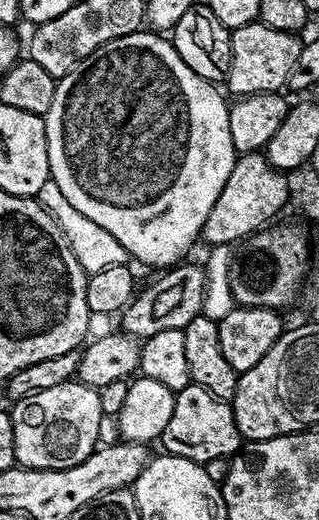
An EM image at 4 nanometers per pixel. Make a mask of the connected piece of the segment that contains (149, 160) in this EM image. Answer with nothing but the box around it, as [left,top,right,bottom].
[45,29,237,269]

